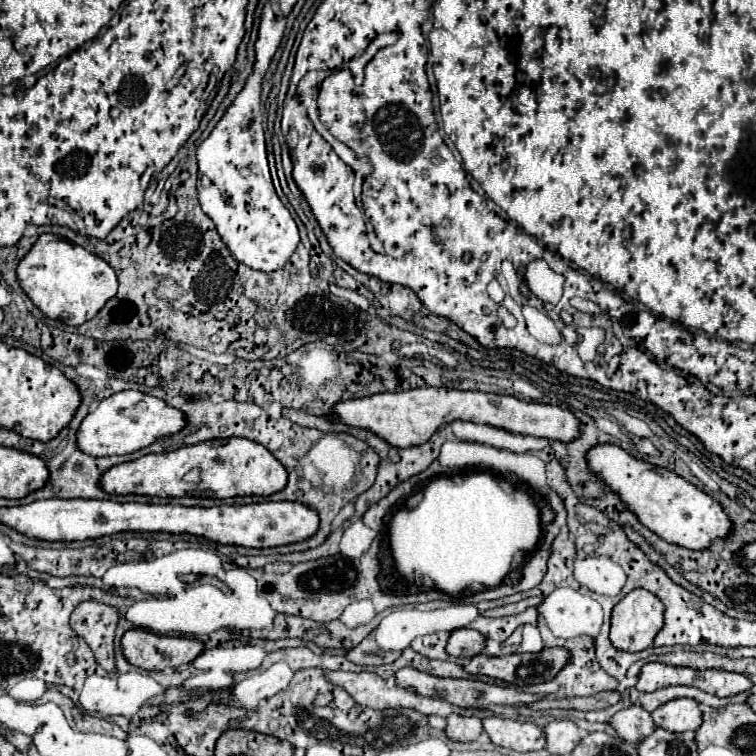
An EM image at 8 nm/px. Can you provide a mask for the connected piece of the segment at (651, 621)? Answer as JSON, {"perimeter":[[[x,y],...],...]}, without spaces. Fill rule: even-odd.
{"perimeter":[[[641,588],[631,590],[619,604],[615,604],[611,612],[611,630],[609,630],[611,644],[617,650],[625,650],[625,652],[641,652],[649,648],[657,632],[663,628],[663,612],[665,612],[665,606],[655,594]]]}

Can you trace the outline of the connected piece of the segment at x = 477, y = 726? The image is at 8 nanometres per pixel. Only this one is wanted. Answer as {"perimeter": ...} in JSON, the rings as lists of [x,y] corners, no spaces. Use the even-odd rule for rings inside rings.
{"perimeter":[[[451,714],[447,718],[445,734],[453,742],[473,742],[473,740],[479,738],[481,732],[483,732],[481,720],[475,718],[475,716],[457,716],[457,714]]]}

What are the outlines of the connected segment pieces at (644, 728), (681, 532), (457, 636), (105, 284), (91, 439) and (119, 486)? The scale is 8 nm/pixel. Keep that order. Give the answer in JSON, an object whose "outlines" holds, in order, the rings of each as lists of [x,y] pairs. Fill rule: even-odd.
{"outlines":[[[[629,706],[625,710],[619,710],[611,720],[609,724],[615,728],[615,732],[627,740],[627,742],[641,742],[645,736],[649,736],[655,728],[653,724],[653,718],[651,714],[641,708],[641,706]]],[[[595,444],[587,452],[587,466],[589,472],[593,472],[609,490],[613,490],[623,500],[623,504],[641,520],[641,524],[645,524],[645,528],[663,540],[669,540],[671,544],[703,550],[709,548],[711,540],[725,538],[731,530],[731,522],[719,502],[715,502],[711,496],[675,472],[639,460],[621,446]]],[[[459,628],[453,630],[449,636],[449,644],[445,646],[445,652],[449,656],[465,656],[465,658],[473,658],[477,654],[481,654],[485,648],[485,638],[471,628]]],[[[41,234],[37,238],[27,256],[17,264],[17,280],[47,318],[59,318],[69,326],[81,326],[95,318],[105,302],[117,294],[119,286],[115,270],[103,258],[67,240],[57,240],[55,234]]],[[[125,390],[101,400],[99,406],[85,416],[81,428],[77,430],[77,448],[95,458],[131,454],[153,444],[159,438],[179,432],[183,426],[185,416],[177,408],[171,408],[163,400],[143,394],[139,390]]],[[[247,438],[209,440],[193,446],[183,446],[173,452],[147,454],[133,462],[117,464],[101,476],[101,488],[107,494],[137,494],[137,496],[185,496],[185,494],[207,494],[211,498],[233,498],[233,496],[269,496],[283,490],[287,484],[287,470],[283,464],[261,444]],[[199,468],[201,480],[197,484],[185,482],[183,476]]]]}

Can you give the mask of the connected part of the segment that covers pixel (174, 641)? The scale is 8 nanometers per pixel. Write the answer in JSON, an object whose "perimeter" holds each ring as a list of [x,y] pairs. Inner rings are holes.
{"perimeter":[[[133,628],[125,632],[121,648],[131,666],[159,672],[163,668],[177,668],[193,662],[205,646],[197,638],[159,636],[143,628]]]}

